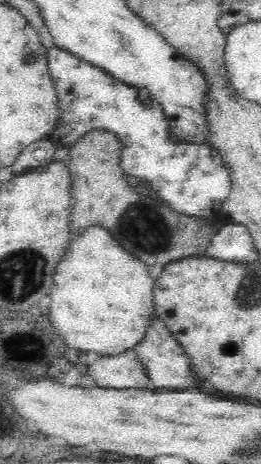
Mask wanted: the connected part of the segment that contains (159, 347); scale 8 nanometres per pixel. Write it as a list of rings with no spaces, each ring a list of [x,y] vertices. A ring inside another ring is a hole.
[[[154,312],[150,316],[152,317],[146,326],[145,335],[133,349],[145,367],[145,372],[151,379],[153,388],[185,391],[187,386],[197,386],[197,384],[193,384],[196,380],[190,372],[188,360],[167,325]]]

